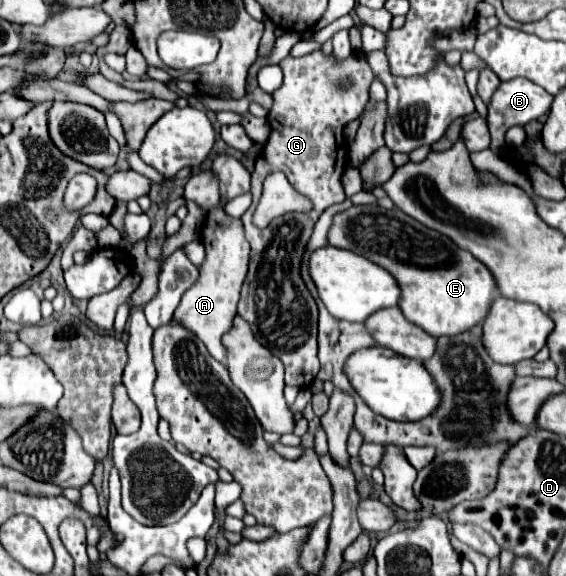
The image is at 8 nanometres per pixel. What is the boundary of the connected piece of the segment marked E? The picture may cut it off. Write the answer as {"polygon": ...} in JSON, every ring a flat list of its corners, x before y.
{"polygon":[[352,206,336,216,328,240,336,248,352,250,388,268,400,284,402,300,398,306,404,316,436,338,456,336,482,324,498,296,496,280,480,260,398,208]]}

